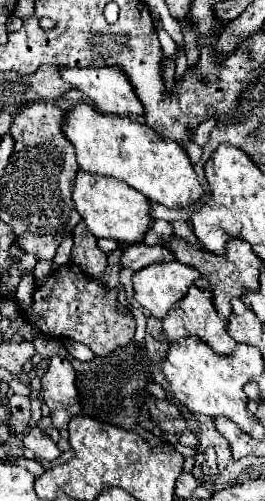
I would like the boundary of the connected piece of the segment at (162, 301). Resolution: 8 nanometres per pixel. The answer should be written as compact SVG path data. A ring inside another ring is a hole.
M165 262L145 266L143 270L135 272L133 288L135 300L145 306L155 318L165 318L169 310L185 298L191 284L195 284L201 274L185 266L181 262Z

